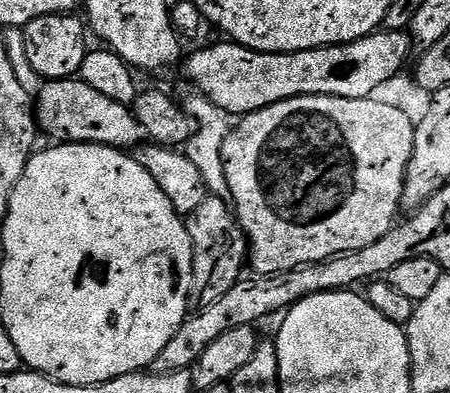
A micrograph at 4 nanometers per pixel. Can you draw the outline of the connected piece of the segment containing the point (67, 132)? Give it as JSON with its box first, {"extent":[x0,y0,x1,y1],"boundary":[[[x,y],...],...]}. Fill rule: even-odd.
{"extent":[35,77,146,148],"boundary":[[[80,77],[46,81],[35,95],[35,113],[40,133],[50,134],[61,144],[91,142],[94,146],[136,148],[146,141],[145,130],[128,105],[108,99]]]}

